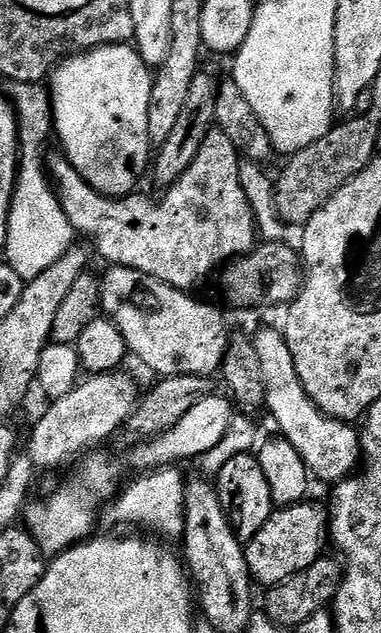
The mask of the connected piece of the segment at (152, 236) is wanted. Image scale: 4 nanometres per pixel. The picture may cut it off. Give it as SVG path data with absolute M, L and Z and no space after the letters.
M213 129L202 149L198 149L196 160L188 164L186 173L163 192L160 200L141 193L109 197L92 188L64 157L53 161L50 175L58 184L58 194L73 232L81 231L92 239L95 254L99 258L101 255L105 264L129 267L174 289L191 292L211 271L219 272L229 261L258 246L256 218L239 180L241 160L228 134Z

